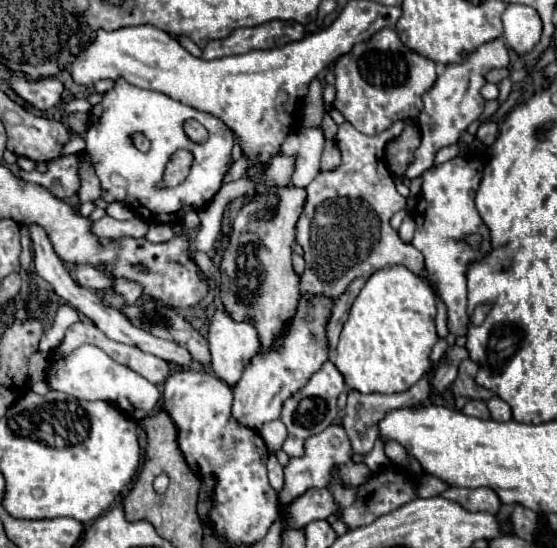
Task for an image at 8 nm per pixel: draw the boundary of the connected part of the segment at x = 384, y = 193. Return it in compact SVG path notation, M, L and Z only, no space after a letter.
M404 120L394 122L394 126L376 136L358 132L350 122L338 126L336 146L342 152L342 162L336 170L322 170L310 182L304 212L296 224L296 242L304 248L306 260L306 270L300 278L302 290L338 298L354 278L368 278L386 266L402 264L414 274L420 274L424 268L422 252L416 256L416 248L404 242L390 226L390 218L406 206L406 198L398 194L386 168L384 146L404 126Z

